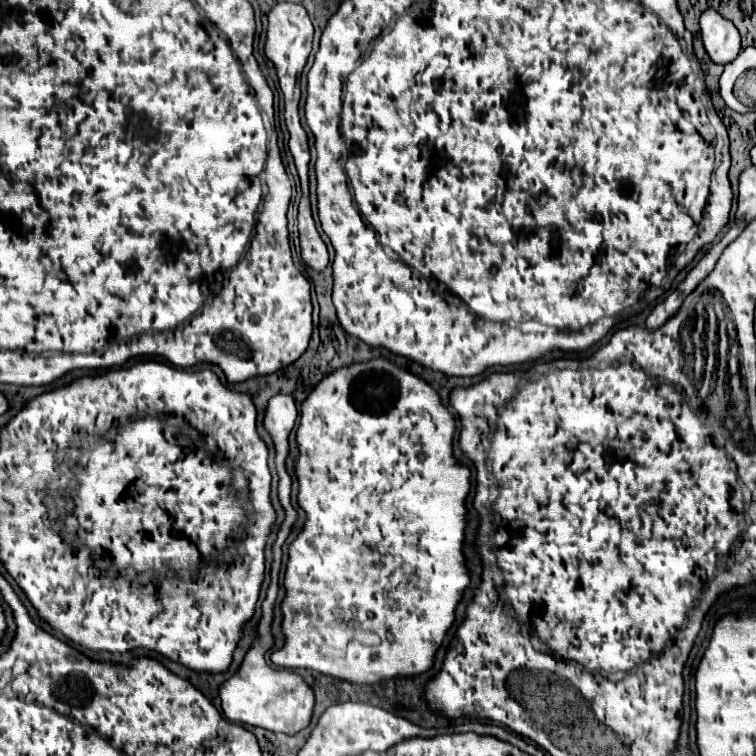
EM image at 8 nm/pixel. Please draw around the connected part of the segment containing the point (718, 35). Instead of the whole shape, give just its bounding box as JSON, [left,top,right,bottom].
[700,9,740,65]

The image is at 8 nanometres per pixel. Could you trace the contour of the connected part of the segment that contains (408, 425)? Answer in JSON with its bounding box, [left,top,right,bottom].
[272,357,472,685]

